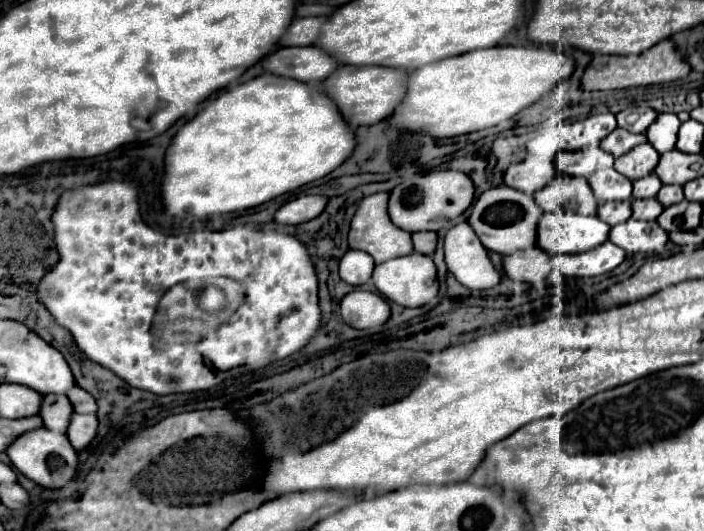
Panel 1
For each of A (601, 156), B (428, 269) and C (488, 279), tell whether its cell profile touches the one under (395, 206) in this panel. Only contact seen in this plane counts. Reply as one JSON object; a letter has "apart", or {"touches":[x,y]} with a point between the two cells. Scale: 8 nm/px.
{"A":"apart","B":"apart","C":{"touches":[454,221]}}

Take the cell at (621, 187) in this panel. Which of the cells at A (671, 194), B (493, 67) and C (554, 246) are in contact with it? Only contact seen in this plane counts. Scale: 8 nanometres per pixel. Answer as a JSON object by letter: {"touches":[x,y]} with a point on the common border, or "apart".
{"A":"apart","B":"apart","C":"apart"}

